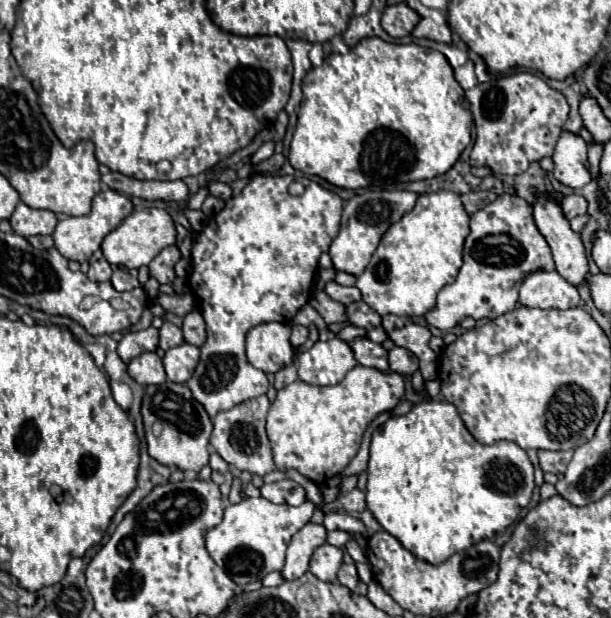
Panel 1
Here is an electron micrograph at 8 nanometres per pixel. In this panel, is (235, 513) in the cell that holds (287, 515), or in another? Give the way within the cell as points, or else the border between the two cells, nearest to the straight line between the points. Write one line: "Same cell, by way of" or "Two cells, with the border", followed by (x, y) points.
Same cell, by way of (276, 520)

